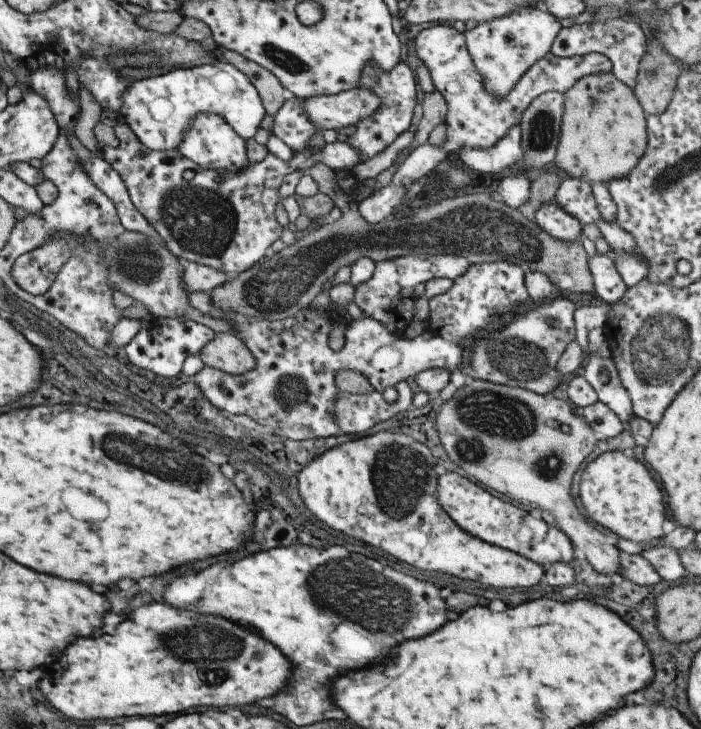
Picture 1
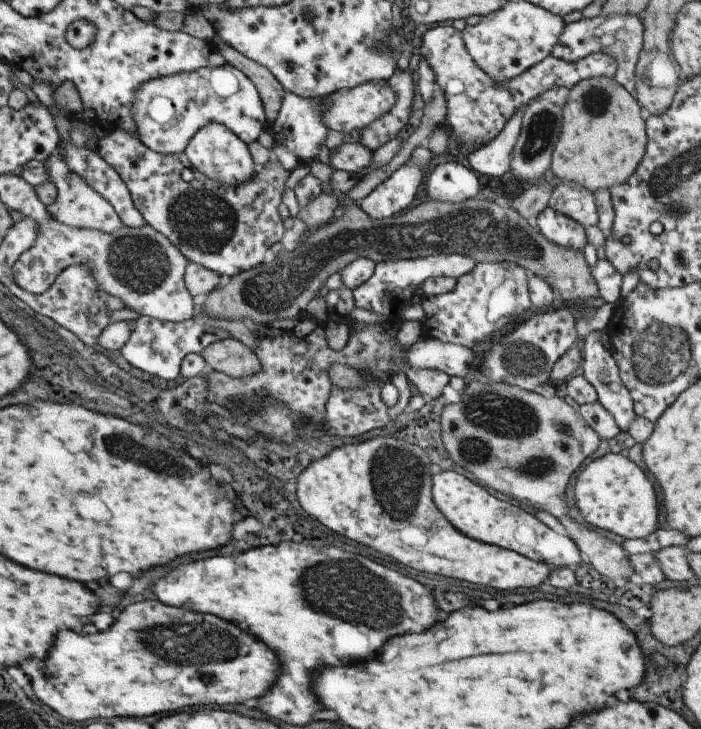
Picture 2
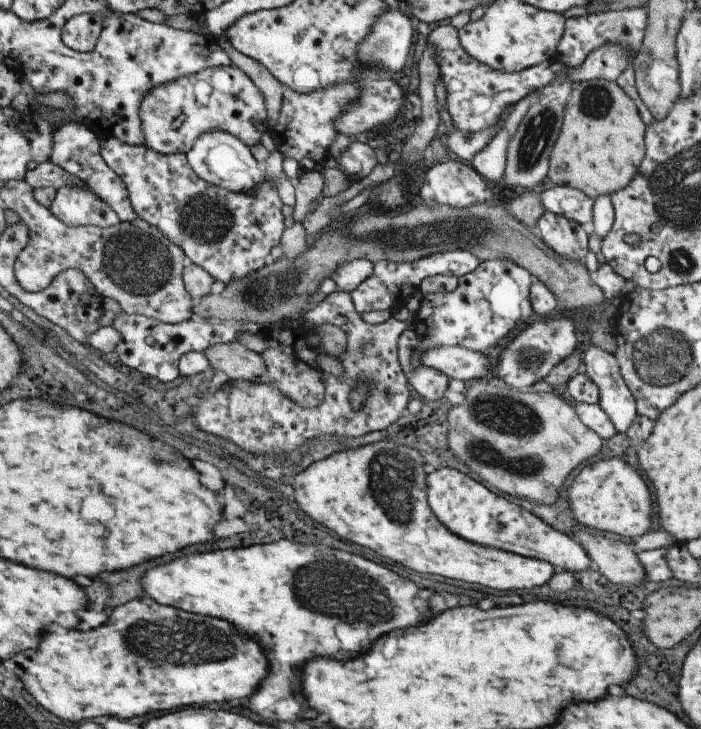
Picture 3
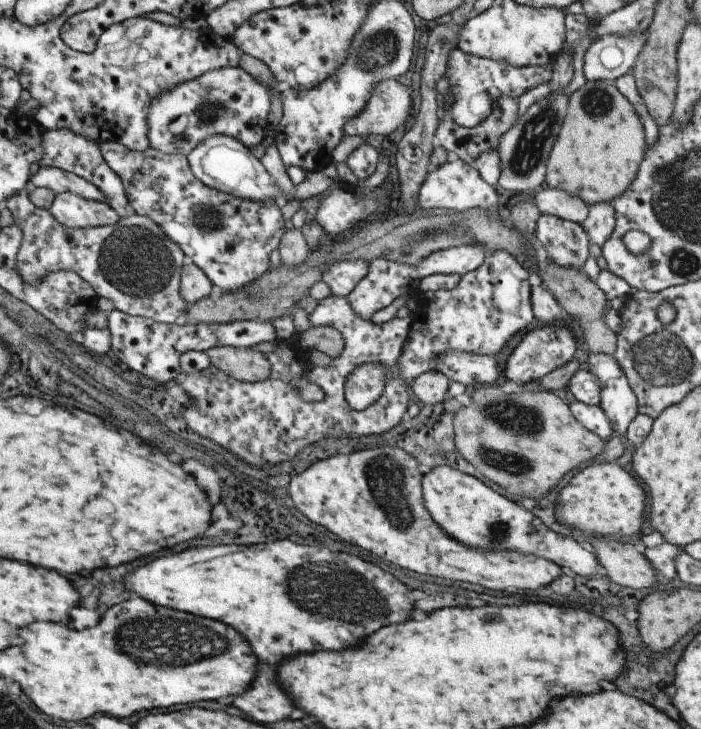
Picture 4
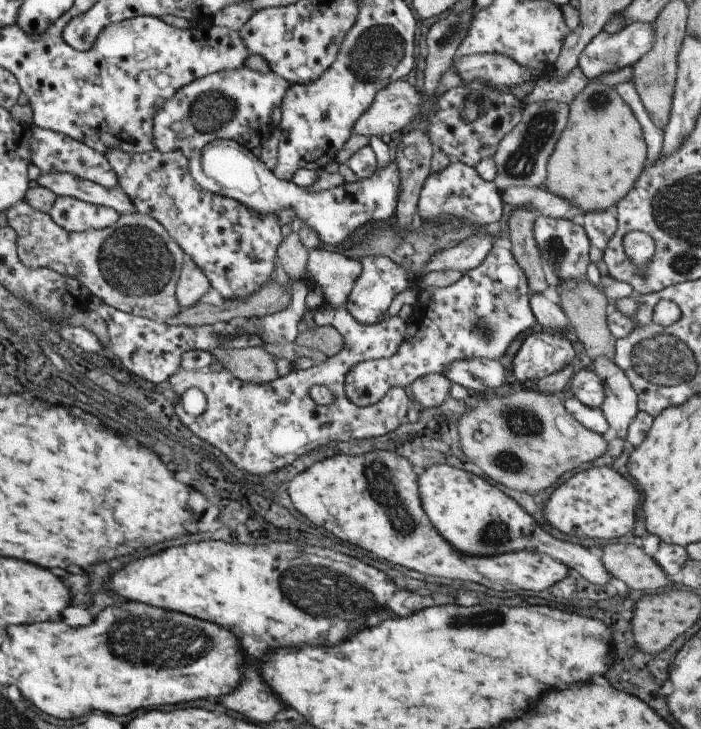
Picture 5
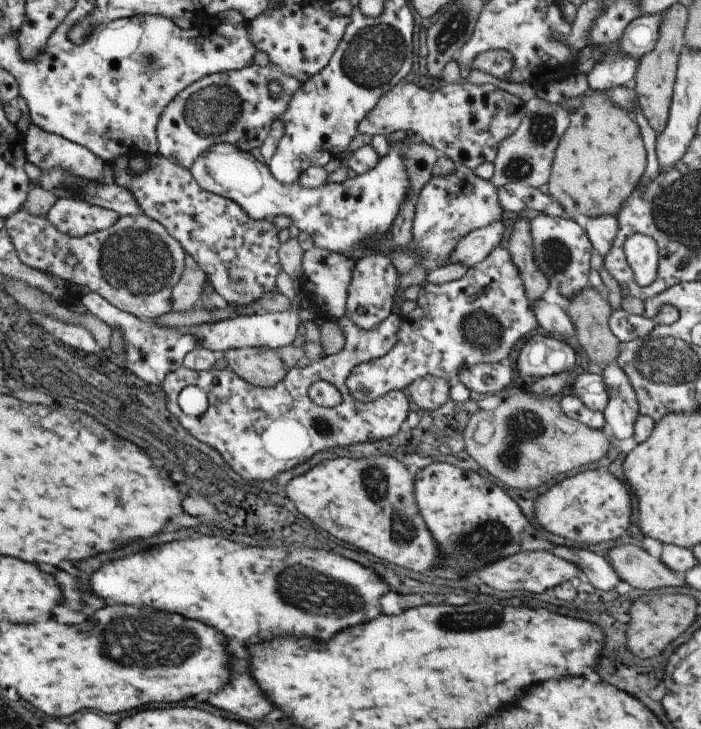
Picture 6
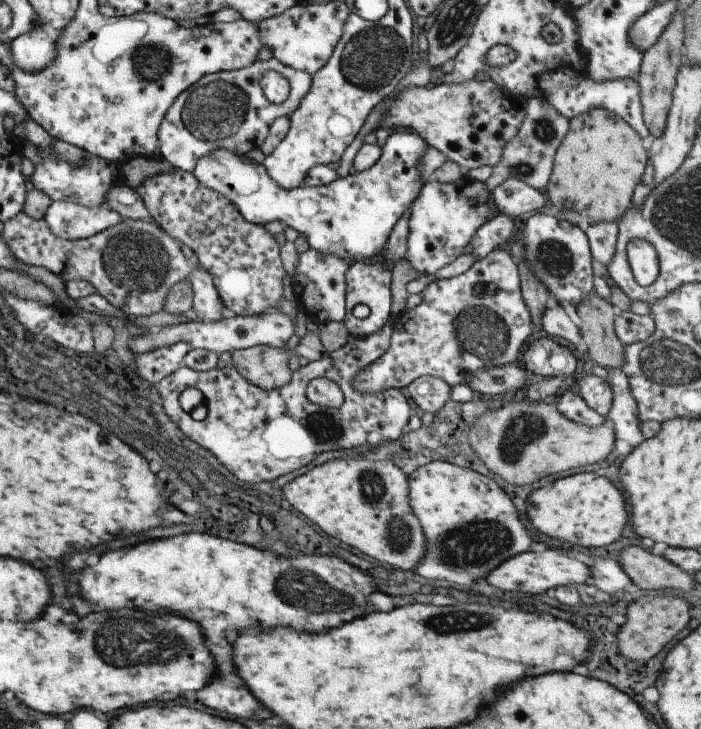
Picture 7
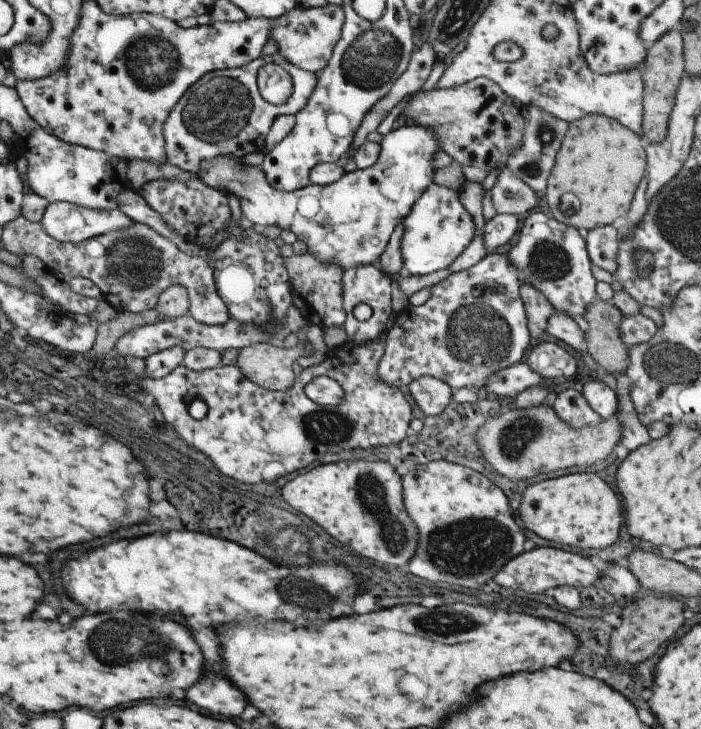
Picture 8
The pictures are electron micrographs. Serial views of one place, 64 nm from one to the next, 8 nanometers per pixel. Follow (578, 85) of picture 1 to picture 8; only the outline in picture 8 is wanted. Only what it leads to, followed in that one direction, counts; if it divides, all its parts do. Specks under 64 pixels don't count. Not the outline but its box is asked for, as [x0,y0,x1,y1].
[547,116,645,234]

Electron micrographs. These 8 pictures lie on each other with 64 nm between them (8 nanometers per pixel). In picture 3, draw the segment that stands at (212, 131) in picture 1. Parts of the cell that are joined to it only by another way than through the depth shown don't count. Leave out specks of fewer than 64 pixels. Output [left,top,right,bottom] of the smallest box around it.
[187,130,267,194]

